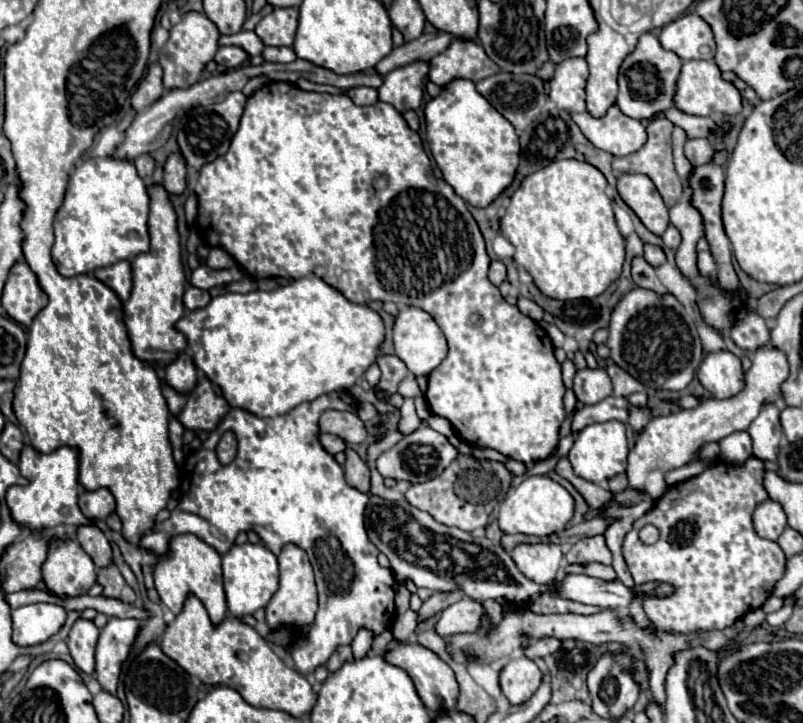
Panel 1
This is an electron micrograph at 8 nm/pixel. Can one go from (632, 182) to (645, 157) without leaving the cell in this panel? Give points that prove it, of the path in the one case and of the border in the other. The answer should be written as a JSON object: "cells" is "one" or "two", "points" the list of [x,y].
{"cells":"two","points":[[618,175],[621,173],[642,173],[648,175],[659,190],[668,208]]}

